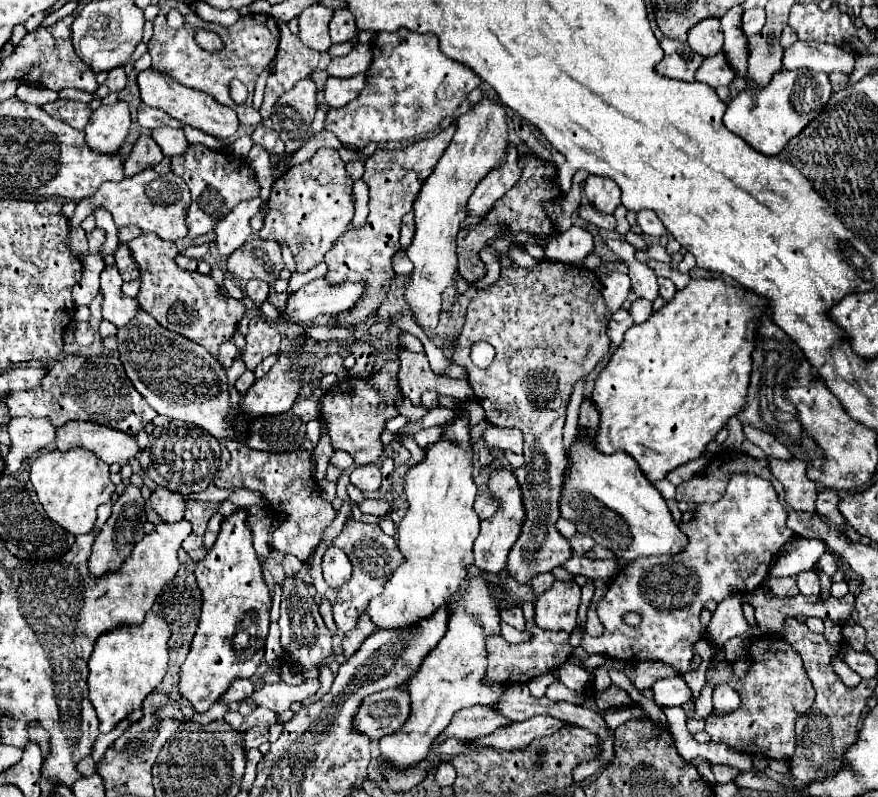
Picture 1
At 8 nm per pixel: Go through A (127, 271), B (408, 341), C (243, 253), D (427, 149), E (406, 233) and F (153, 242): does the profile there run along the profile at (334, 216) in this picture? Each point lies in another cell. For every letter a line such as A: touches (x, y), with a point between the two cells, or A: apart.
A: apart
B: apart
C: touches (270, 239)
D: touches (334, 243)
E: apart
F: apart

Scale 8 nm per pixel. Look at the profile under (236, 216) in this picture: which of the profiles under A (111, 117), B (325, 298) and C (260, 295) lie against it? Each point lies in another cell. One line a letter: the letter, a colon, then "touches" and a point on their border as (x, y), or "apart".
A: apart
B: apart
C: apart

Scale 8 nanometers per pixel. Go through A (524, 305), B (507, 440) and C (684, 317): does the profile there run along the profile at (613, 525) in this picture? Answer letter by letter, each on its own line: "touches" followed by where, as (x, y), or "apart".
A: touches (562, 483)
B: apart
C: touches (629, 455)

